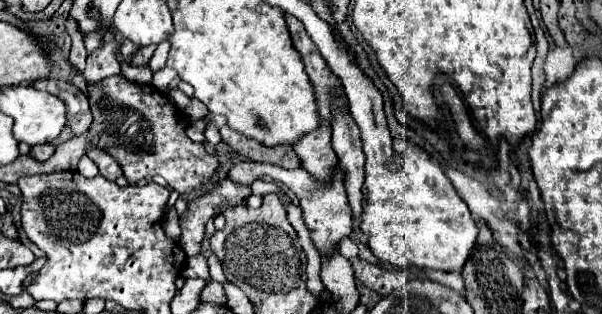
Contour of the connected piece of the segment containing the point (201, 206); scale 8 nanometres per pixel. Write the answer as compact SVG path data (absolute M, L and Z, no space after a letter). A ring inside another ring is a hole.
M231 180L219 182L211 192L197 198L189 204L187 212L181 216L181 248L187 256L197 256L201 240L205 236L205 222L217 216L229 206L243 204L243 198L249 196L249 186L235 186Z

